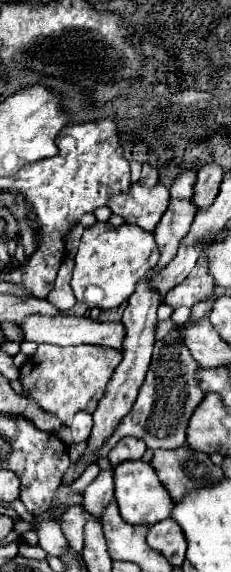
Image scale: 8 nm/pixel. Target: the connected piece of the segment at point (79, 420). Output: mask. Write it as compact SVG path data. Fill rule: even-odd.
M85 411L75 413L73 421L71 421L71 429L73 429L73 443L81 443L85 439L89 439L91 435L91 415Z

